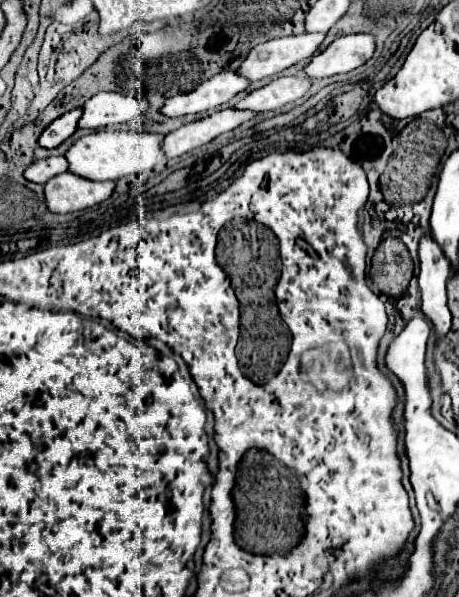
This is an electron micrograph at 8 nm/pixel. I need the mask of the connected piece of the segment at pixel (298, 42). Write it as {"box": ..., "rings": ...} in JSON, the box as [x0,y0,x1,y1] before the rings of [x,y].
{"box":[236,33,324,81],"rings":[[[302,33],[260,43],[250,51],[236,73],[246,77],[248,81],[274,77],[276,73],[296,65],[298,61],[310,59],[324,37],[324,33]]]}

